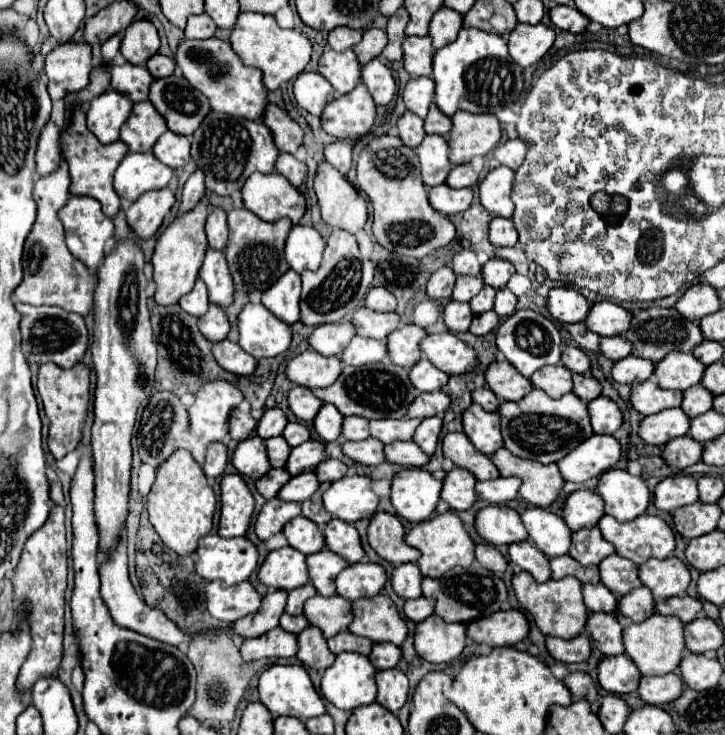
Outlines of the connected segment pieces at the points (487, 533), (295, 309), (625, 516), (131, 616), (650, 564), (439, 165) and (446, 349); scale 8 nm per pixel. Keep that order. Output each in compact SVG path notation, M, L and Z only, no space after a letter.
M487 506L479 510L475 516L475 528L481 538L495 546L527 540L521 516L509 506Z
M285 272L261 298L263 306L271 310L277 318L287 324L299 320L299 294L301 294L301 278L297 272Z
M613 468L601 476L597 492L605 500L605 514L611 514L619 522L629 522L629 520L645 514L645 510L649 506L649 498L651 498L649 488L641 476L631 476L627 470L619 470L619 468Z
M125 536L119 540L119 544L115 546L109 562L103 562L99 566L99 576L101 576L101 598L103 602L107 604L109 612L111 612L111 618L123 626L123 628L129 628L129 630L135 630L139 634L145 634L145 636L151 636L159 642L165 642L165 644L171 644L171 646L179 646L181 642L189 642L193 636L187 636L183 630L179 630L161 610L151 610L137 594L135 594L135 588L129 580L129 574L127 574L127 548L125 548Z
M675 556L665 560L657 558L647 560L645 564L639 566L639 578L653 592L657 600L681 596L687 592L691 584L691 574L687 566Z
M437 134L425 136L421 146L417 148L417 154L419 154L419 162L421 162L423 182L427 186L443 184L445 178L449 176L449 170L453 168L447 158L447 154L449 154L447 140Z
M453 332L425 336L421 350L431 364L447 374L467 374L473 372L479 364L477 352L459 340Z

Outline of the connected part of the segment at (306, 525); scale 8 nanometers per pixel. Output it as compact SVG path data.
M297 516L285 524L283 534L287 536L289 546L297 548L303 554L315 554L325 548L325 536L315 522L309 522L305 516Z

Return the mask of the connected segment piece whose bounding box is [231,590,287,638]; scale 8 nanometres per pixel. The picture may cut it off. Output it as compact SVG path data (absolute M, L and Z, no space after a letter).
M283 590L267 592L261 608L255 614L249 614L233 622L231 630L243 638L255 638L269 632L271 628L279 626L279 618L285 612L285 598L287 598L287 592Z

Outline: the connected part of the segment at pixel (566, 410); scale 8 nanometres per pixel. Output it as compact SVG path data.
M531 390L531 394L519 402L501 402L499 414L505 448L519 458L537 460L541 464L559 462L569 450L593 434L587 402L581 402L581 398L577 398L573 392L555 400L549 398L543 390Z

